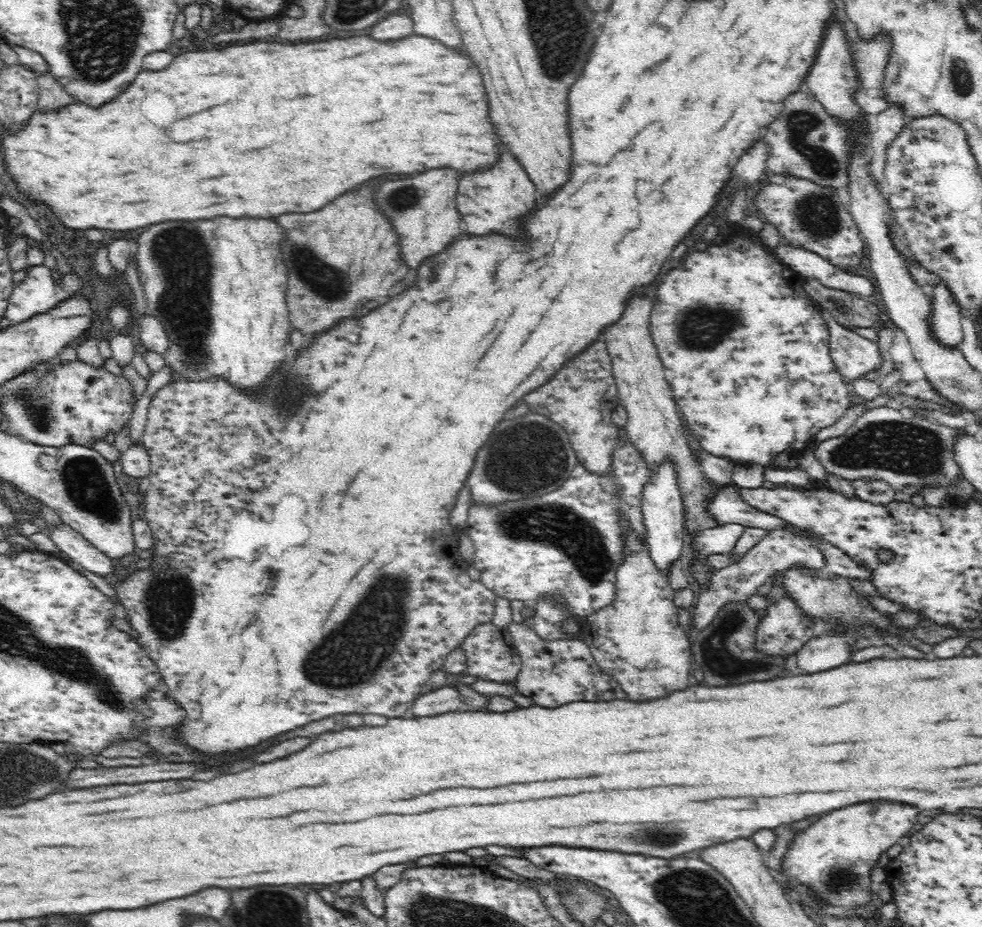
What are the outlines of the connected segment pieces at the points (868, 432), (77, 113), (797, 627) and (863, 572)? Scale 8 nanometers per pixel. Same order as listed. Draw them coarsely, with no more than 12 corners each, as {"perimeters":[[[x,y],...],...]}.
{"perimeters":[[[877,407],[814,448],[826,472],[946,487],[958,430]],[[414,34],[183,50],[6,136],[68,228],[320,210],[504,148]],[[788,597],[763,610],[754,647],[790,656],[815,620]],[[814,534],[830,573],[859,581],[872,578],[843,550]]]}

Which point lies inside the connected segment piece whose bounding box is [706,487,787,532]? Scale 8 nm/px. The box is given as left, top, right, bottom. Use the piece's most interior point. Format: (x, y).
(729, 507)

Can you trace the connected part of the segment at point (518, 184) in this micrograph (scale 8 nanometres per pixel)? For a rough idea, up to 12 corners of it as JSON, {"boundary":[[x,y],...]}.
{"boundary":[[516,158],[460,180],[470,234],[510,230],[538,198]]}

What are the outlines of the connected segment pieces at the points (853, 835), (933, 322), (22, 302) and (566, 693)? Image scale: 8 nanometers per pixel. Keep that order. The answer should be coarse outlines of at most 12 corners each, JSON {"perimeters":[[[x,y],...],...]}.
{"perimeters":[[[864,802],[792,836],[790,887],[843,911],[918,808]],[[942,279],[932,294],[930,326],[945,346],[960,346],[961,308]],[[28,266],[4,315],[21,323],[58,303],[53,271]],[[518,617],[512,683],[544,708],[626,700],[584,640],[546,642]]]}

